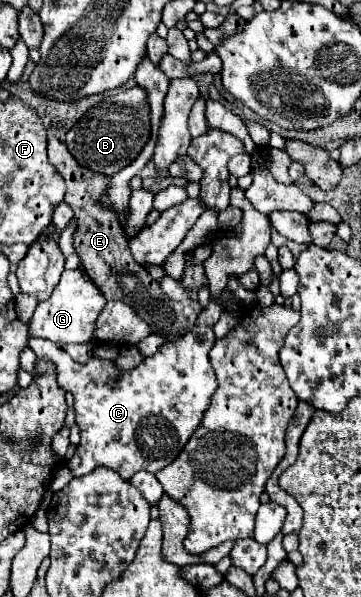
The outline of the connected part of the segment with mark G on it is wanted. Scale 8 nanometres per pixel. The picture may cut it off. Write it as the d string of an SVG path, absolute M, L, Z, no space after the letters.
M65 270L49 300L39 302L35 308L35 314L29 322L29 334L49 338L57 346L65 346L69 342L87 342L91 340L91 326L95 326L95 318L101 314L105 304L107 300L103 292L97 284L93 284L85 270Z

